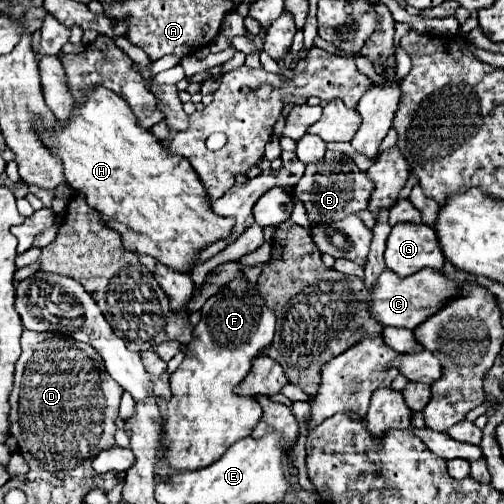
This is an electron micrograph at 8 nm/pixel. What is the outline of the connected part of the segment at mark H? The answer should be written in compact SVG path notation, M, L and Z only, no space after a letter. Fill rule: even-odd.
M95 89L87 93L87 101L79 107L73 105L71 119L53 131L53 135L43 133L45 145L55 153L63 167L67 183L85 193L87 205L101 215L101 219L123 239L123 247L137 255L151 255L159 263L179 271L191 273L195 269L195 257L199 251L209 247L219 239L227 239L235 225L233 217L221 217L211 209L207 189L199 181L199 175L191 163L175 153L169 153L165 145L147 129L143 129L127 105L109 89Z

